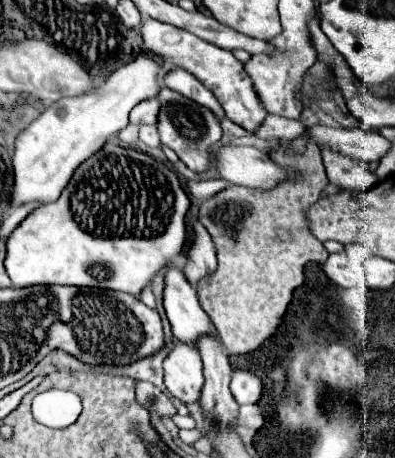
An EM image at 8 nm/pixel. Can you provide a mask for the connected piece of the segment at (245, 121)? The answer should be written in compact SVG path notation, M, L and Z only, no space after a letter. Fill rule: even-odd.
M147 17L141 23L141 35L143 35L147 51L165 59L171 65L183 67L185 71L193 73L203 85L207 85L213 91L213 95L217 97L225 115L233 123L237 123L245 131L253 133L265 121L267 113L263 111L263 105L259 103L259 95L255 95L255 87L251 87L251 81L247 79L247 71L243 71L243 63L239 59L235 59L231 51L211 45L211 43L191 35L189 31L183 31L183 29L177 29L177 27L165 25L155 19L147 19Z

